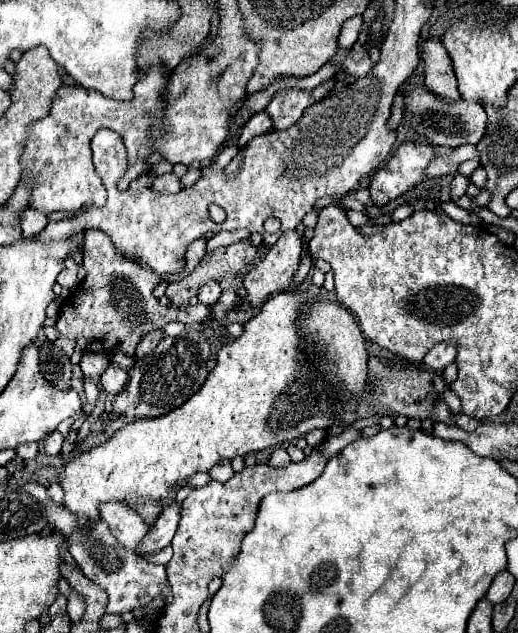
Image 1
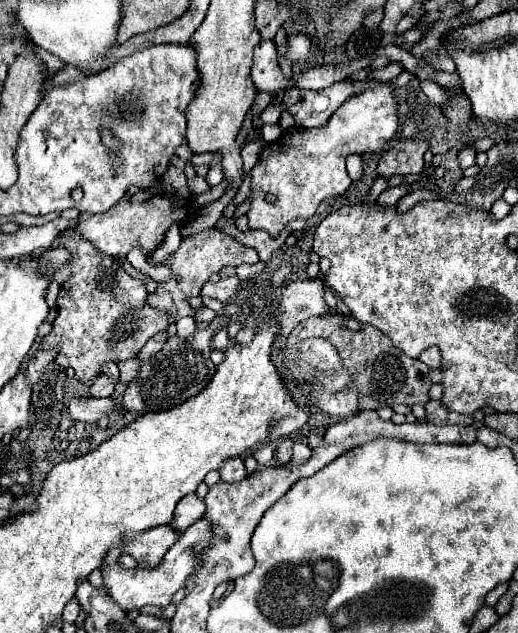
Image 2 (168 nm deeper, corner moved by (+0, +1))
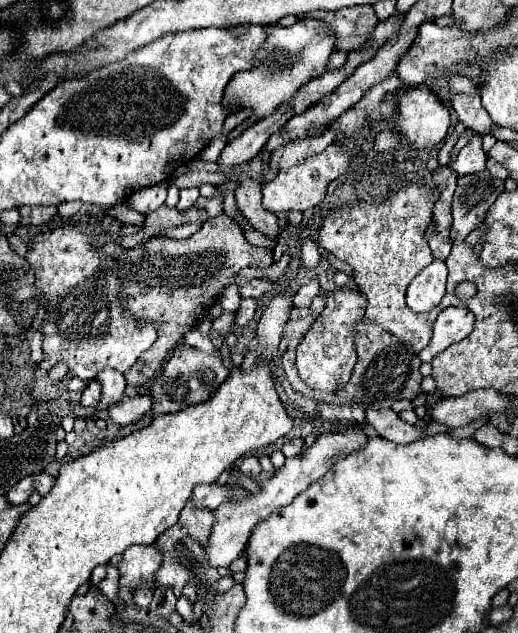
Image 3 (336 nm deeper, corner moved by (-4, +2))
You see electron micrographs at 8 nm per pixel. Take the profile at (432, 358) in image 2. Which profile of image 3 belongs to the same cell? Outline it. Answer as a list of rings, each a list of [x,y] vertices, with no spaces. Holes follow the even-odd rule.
[[[446,308],[440,312],[434,324],[434,336],[430,344],[418,354],[422,362],[430,362],[436,354],[468,336],[474,326],[474,314],[466,308]]]

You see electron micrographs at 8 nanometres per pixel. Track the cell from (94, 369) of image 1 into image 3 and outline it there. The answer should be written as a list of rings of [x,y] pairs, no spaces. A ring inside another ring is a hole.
[[[106,368],[96,376],[96,380],[102,384],[102,400],[98,404],[98,410],[106,410],[106,406],[110,406],[110,402],[116,402],[118,398],[124,396],[126,380],[124,380],[122,372]]]

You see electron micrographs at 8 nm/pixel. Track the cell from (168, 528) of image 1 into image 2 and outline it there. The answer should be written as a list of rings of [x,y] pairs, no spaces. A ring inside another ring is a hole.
[[[190,493],[178,503],[170,527],[174,527],[176,531],[186,531],[194,521],[198,521],[204,515],[204,511],[204,499],[196,497],[196,493]]]

